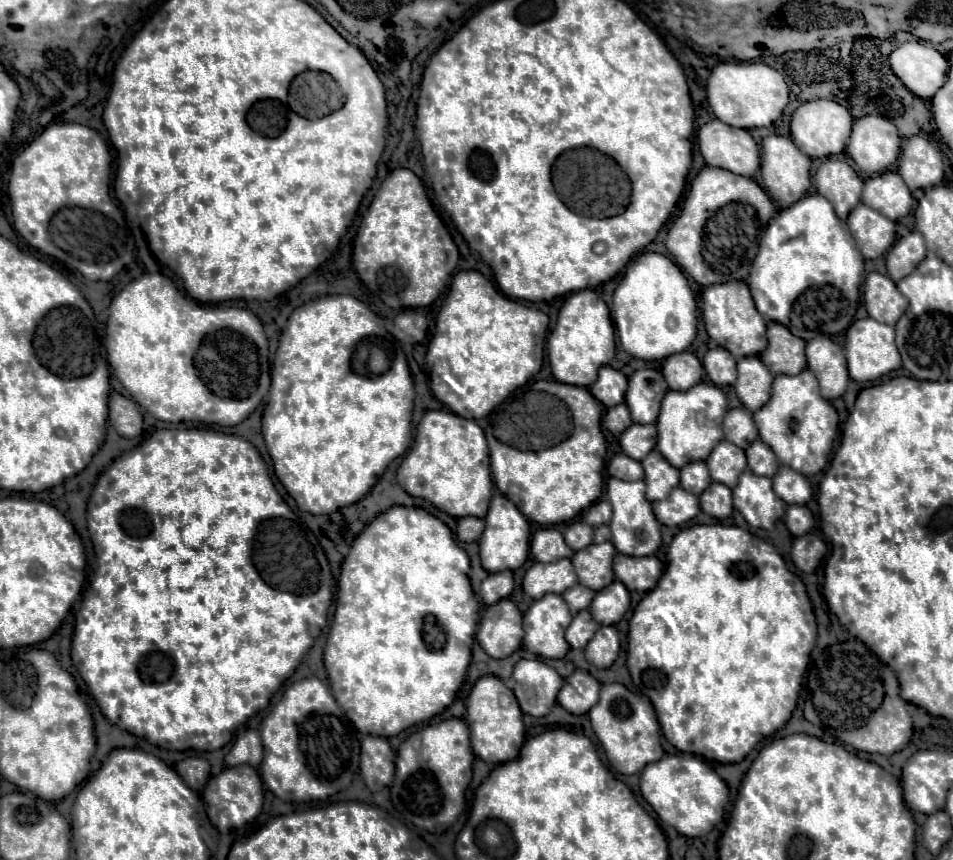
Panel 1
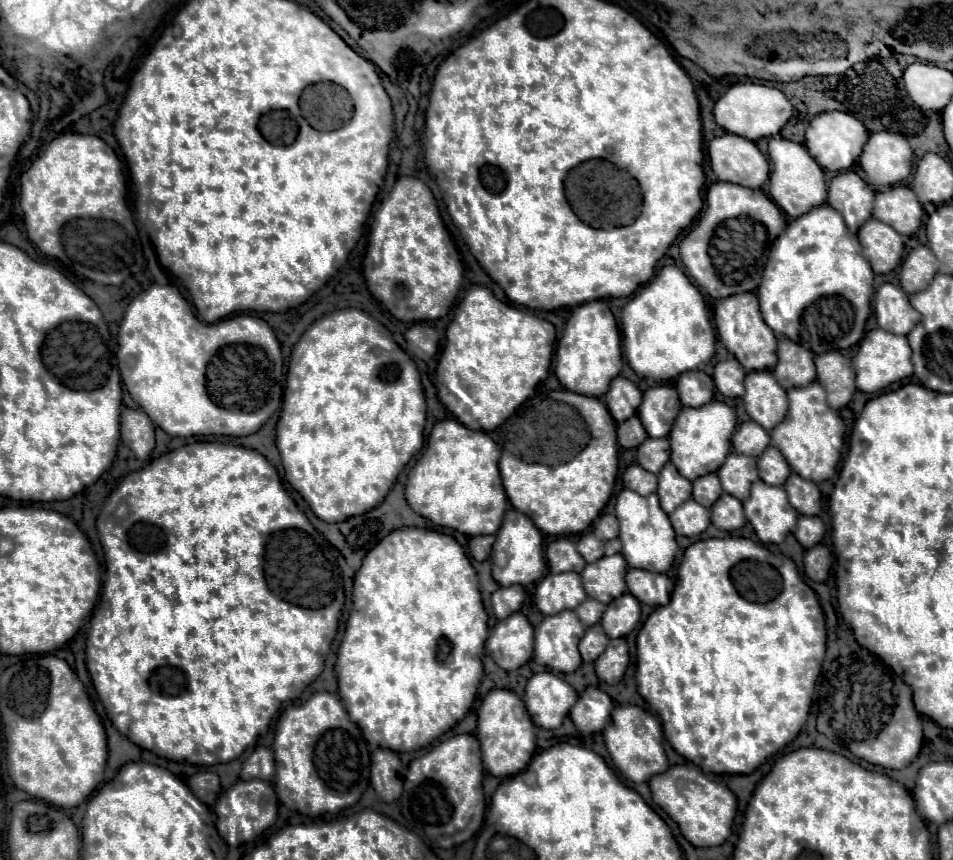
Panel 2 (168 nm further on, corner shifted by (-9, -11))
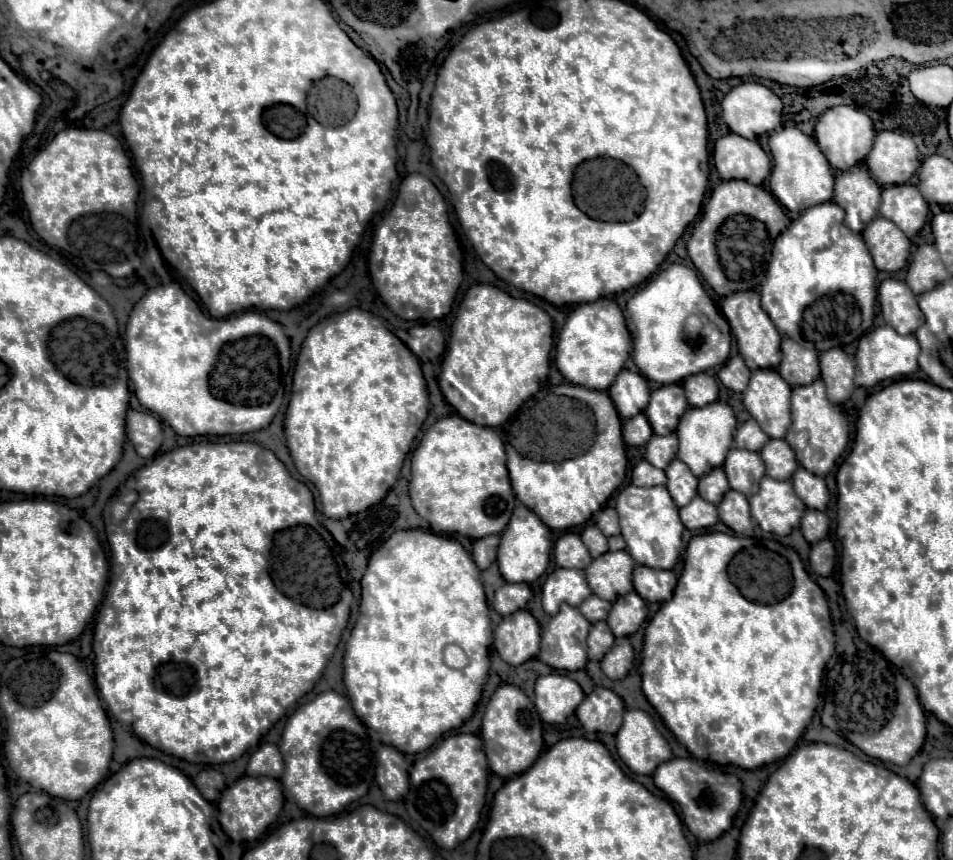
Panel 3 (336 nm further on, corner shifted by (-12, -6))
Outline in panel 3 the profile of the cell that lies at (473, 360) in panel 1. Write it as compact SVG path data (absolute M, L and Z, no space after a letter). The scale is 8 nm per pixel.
M473 285L465 293L451 327L451 343L443 357L438 378L441 391L461 417L477 425L497 427L505 423L525 399L539 391L539 385L547 379L550 371L554 343L553 321L543 309L529 301L513 299L493 285Z

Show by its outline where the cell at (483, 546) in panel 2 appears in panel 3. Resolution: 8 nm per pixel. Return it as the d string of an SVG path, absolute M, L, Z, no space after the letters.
M489 535L485 539L473 541L473 559L479 569L487 569L495 557L497 557L497 547L499 547L499 535Z

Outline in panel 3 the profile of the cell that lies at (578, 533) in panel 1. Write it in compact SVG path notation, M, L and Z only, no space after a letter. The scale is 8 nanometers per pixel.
M589 525L589 527L581 533L581 539L583 539L583 543L589 547L591 557L597 557L597 555L603 555L603 553L609 551L609 547L607 547L607 537L605 537L595 525Z

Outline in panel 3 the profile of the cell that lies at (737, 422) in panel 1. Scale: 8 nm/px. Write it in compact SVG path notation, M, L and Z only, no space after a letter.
M755 419L745 421L735 433L735 447L739 447L739 449L759 451L767 441L769 441L769 435L765 435L765 431L761 431L761 427Z

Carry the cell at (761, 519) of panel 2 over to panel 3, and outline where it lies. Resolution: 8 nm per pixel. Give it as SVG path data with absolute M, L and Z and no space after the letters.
M763 477L759 483L759 493L751 499L751 517L767 533L789 535L799 527L805 513L805 503L795 495L791 481L775 481Z

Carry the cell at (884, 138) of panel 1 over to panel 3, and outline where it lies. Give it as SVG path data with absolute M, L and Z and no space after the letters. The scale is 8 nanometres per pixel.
M895 131L877 133L865 163L879 185L903 185L921 165L913 139Z

